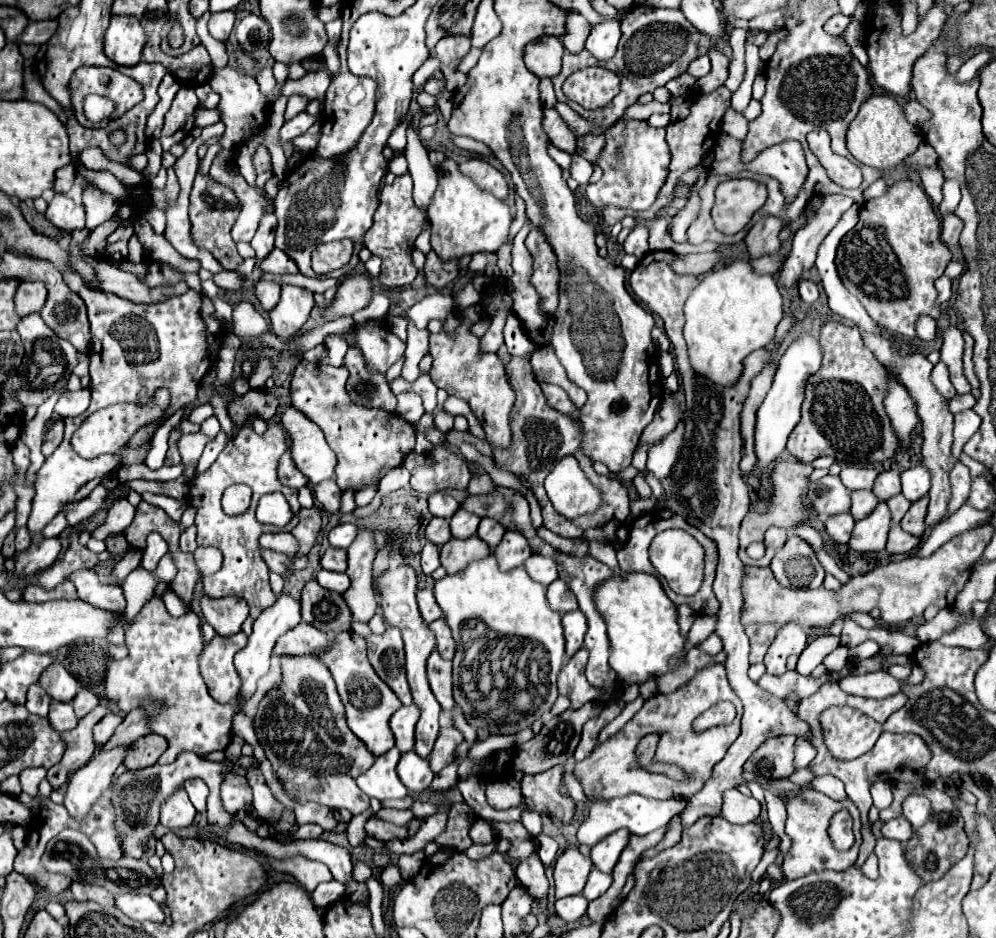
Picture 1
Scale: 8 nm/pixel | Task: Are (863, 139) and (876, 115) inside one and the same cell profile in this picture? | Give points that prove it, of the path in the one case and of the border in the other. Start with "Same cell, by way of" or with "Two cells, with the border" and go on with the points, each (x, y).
Same cell, by way of (861, 137)

